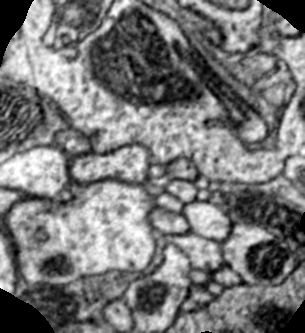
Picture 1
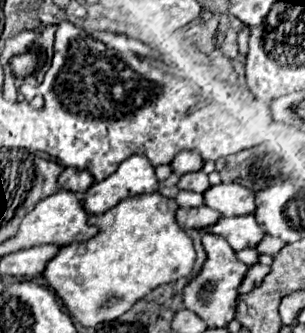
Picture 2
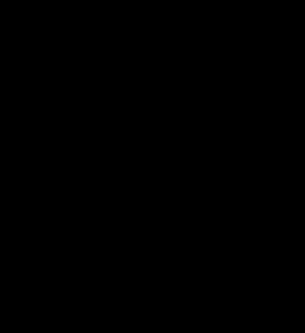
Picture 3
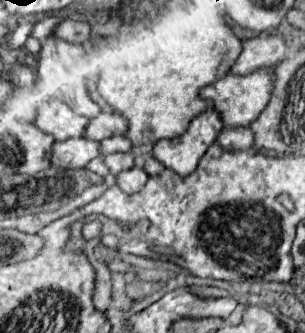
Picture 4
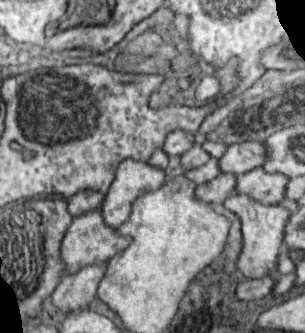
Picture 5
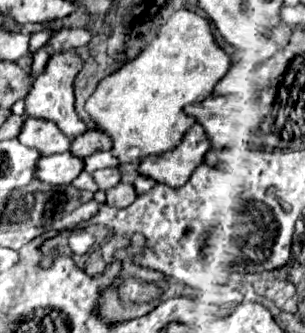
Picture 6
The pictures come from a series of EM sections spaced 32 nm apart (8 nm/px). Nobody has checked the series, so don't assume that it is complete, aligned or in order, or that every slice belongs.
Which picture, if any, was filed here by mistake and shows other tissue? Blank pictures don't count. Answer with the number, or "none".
none

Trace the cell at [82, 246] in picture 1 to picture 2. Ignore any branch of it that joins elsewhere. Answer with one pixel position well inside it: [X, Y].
[138, 245]

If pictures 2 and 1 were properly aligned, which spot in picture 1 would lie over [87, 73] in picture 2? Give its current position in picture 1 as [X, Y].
[127, 49]

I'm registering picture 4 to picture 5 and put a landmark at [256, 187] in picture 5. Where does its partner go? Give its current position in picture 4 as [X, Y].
[63, 121]

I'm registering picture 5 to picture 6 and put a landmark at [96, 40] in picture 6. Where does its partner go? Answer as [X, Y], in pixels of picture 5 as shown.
[232, 290]

